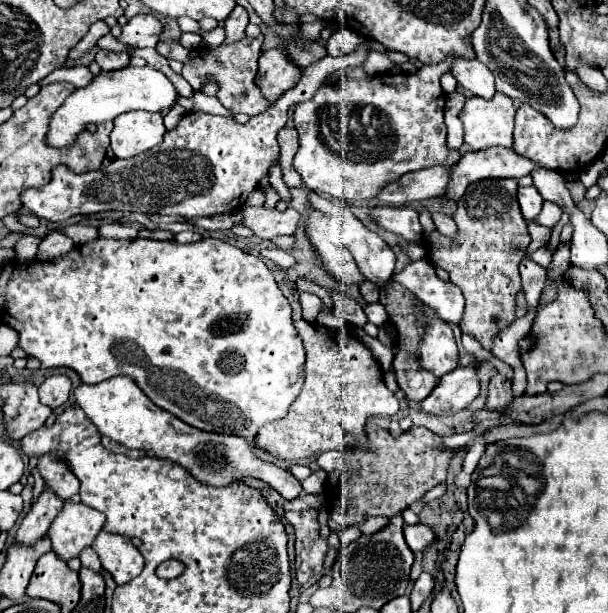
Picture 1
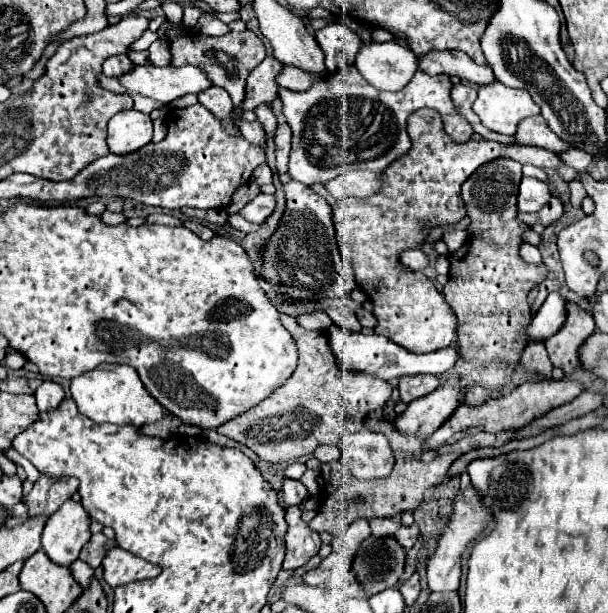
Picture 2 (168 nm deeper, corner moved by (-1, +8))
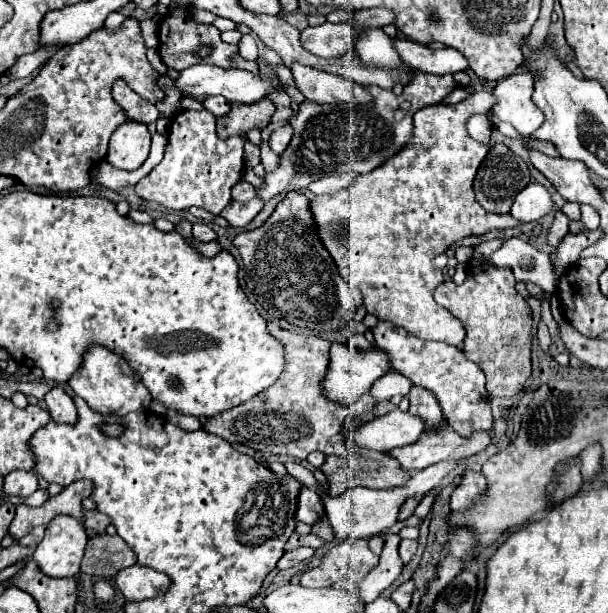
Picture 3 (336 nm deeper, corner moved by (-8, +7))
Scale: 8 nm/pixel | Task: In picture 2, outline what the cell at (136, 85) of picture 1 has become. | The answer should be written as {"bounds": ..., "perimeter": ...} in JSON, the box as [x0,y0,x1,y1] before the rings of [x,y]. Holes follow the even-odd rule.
{"bounds":[119,66,211,104],"perimeter":[[[133,66],[119,78],[119,84],[129,94],[141,94],[153,98],[161,104],[171,104],[175,98],[181,98],[189,92],[199,94],[209,88],[211,82],[195,66]]]}

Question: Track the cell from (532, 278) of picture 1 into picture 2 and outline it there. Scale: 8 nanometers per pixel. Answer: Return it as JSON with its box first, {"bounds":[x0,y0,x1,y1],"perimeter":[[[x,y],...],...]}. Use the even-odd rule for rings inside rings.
{"bounds":[521,242,541,264],"perimeter":[[[527,242],[521,244],[521,258],[523,258],[527,264],[541,264],[541,252],[539,252],[535,246],[527,244]]]}

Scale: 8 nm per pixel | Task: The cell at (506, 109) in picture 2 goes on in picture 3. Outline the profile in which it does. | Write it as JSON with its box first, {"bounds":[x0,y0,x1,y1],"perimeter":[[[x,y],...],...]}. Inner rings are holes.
{"bounds":[492,71,544,137],"perimeter":[[[524,71],[502,79],[494,87],[496,107],[492,113],[502,121],[512,123],[522,137],[532,135],[544,123],[544,113],[532,101],[534,81],[534,75]]]}

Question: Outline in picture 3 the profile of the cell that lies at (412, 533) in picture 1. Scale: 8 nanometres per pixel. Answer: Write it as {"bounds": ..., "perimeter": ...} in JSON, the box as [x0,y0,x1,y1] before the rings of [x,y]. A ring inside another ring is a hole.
{"bounds":[400,539,418,565],"perimeter":[[[402,539],[402,543],[400,543],[400,559],[402,559],[404,565],[414,557],[416,545],[418,545],[418,543],[416,543],[414,539]]]}

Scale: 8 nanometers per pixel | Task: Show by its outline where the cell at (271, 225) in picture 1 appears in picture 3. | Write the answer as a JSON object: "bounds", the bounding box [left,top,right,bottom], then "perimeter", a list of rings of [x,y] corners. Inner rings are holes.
{"bounds":[220,199,264,227],"perimeter":[[[250,199],[246,203],[238,203],[238,201],[230,201],[228,207],[224,207],[224,211],[220,213],[230,227],[244,227],[248,225],[258,211],[264,207],[264,203],[260,203],[260,199]]]}

